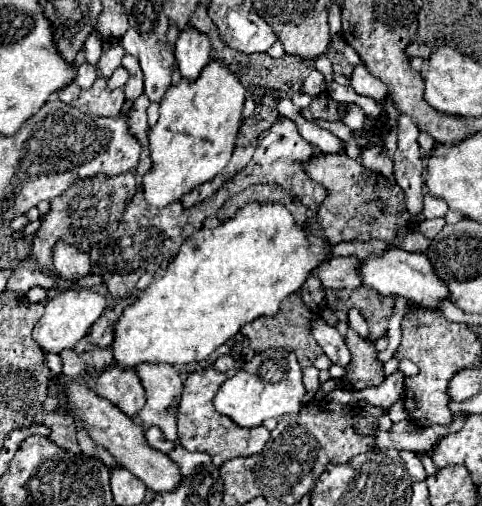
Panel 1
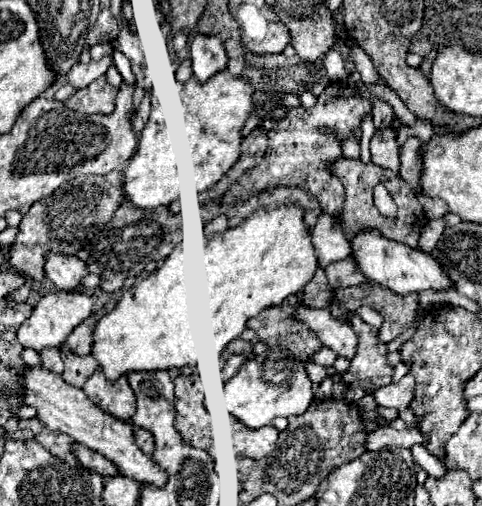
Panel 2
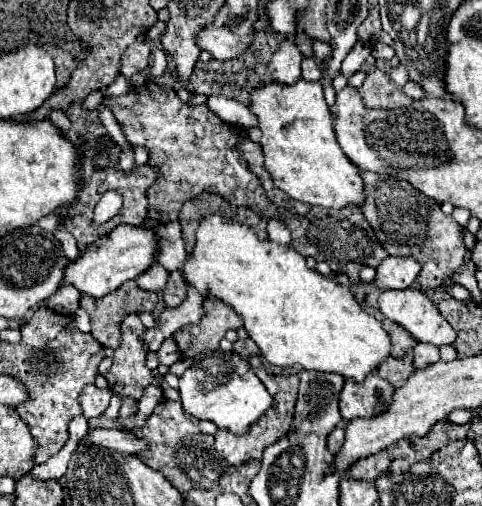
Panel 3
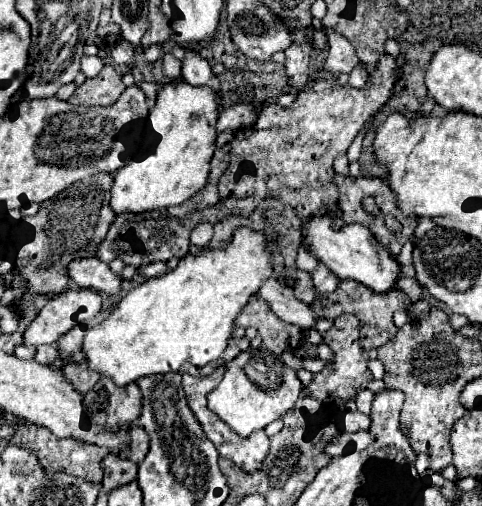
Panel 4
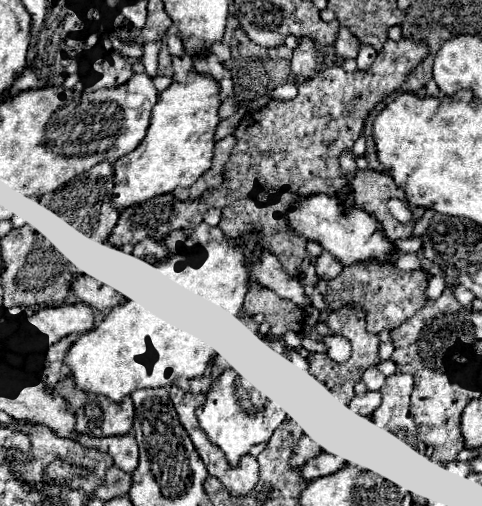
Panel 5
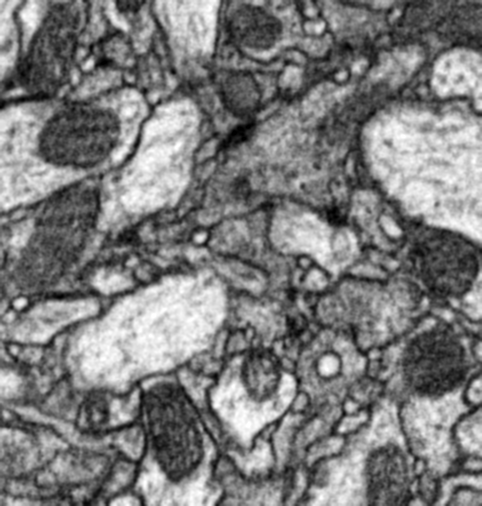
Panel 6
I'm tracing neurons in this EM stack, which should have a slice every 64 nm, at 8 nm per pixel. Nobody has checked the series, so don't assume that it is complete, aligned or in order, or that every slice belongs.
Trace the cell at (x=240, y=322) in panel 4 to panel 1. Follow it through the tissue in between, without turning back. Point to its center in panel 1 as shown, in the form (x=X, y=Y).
(x=290, y=330)

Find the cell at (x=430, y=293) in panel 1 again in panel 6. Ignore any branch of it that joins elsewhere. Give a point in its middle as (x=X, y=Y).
(x=294, y=230)

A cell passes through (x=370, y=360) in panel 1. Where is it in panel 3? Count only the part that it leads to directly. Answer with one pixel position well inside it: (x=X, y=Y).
(x=128, y=377)

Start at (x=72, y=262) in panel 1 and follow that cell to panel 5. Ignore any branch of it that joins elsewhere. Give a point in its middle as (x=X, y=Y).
(x=93, y=291)

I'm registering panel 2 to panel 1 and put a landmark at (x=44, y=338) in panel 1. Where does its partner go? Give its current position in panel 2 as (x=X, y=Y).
(x=32, y=340)

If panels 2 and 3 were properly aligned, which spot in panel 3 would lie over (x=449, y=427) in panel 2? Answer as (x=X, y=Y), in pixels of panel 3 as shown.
(x=38, y=428)

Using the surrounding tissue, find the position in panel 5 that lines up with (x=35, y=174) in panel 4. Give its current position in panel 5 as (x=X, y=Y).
(x=40, y=166)

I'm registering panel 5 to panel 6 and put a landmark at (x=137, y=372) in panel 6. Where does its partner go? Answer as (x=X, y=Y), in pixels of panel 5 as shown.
(x=129, y=384)

